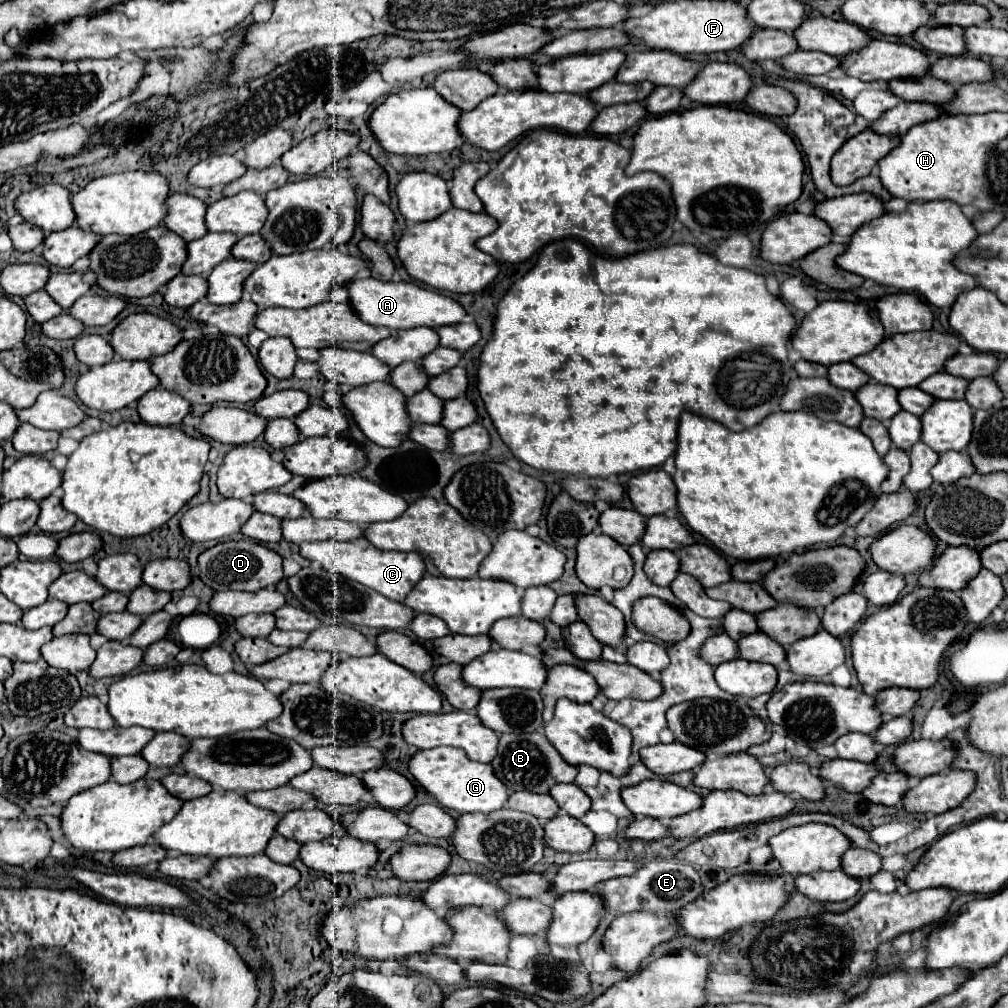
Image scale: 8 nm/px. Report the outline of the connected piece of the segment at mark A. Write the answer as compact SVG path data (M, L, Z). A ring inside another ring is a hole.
M367 277L367 279L355 279L347 285L351 295L351 305L355 313L361 317L361 321L377 327L387 327L391 330L413 329L413 327L443 327L443 325L457 325L467 321L467 313L455 299L441 295L437 291L419 287L409 281L399 283L383 283L379 279Z

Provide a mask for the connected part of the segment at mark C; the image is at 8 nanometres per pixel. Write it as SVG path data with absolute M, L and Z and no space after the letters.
M355 539L355 541L315 541L315 543L301 543L301 555L311 561L321 561L325 569L349 577L351 581L359 581L377 593L385 595L393 601L405 601L409 595L409 589L417 585L417 581L425 575L425 563L423 557L417 553L397 553L397 551L381 551L373 547L367 539Z

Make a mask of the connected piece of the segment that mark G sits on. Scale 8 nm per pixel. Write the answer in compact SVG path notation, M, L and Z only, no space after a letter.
M433 747L417 751L409 761L409 771L417 779L417 783L439 801L441 807L457 813L491 813L505 807L509 799L507 787L495 777L493 767L489 763L471 761L459 747Z

